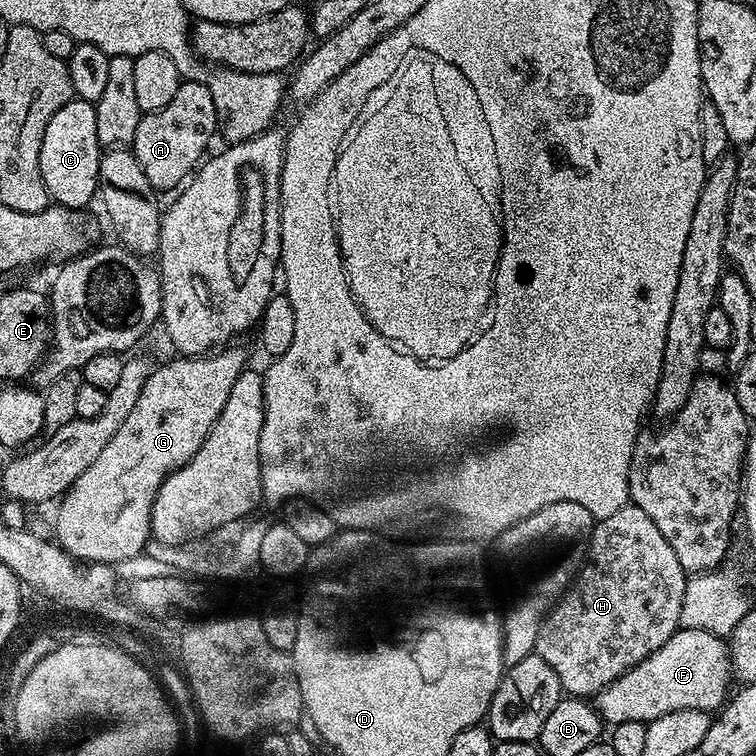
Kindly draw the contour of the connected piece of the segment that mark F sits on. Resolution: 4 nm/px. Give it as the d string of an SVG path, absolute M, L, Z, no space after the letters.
M681 627L654 654L638 662L610 686L596 693L594 707L605 725L642 722L674 714L674 710L698 708L712 714L724 707L729 699L728 683L733 683L732 657L721 637L706 630Z

